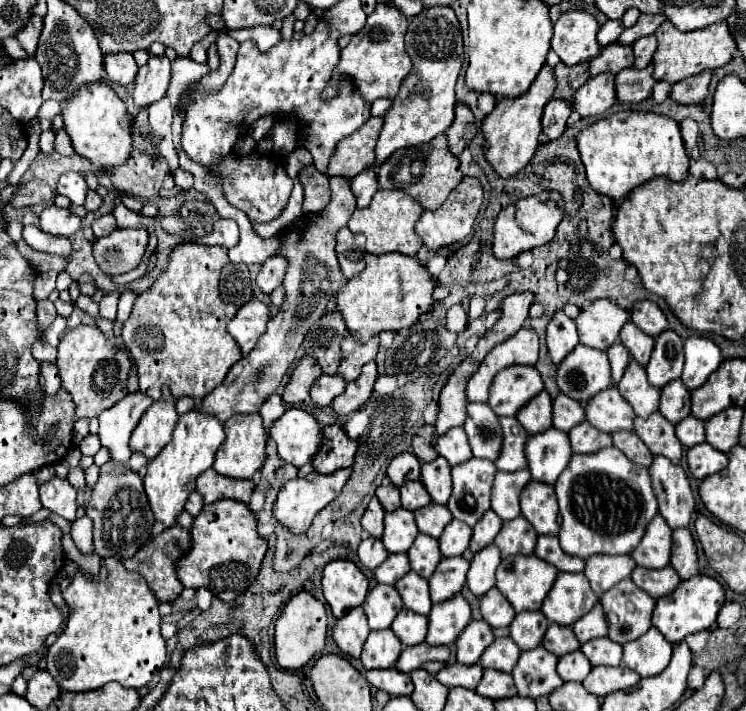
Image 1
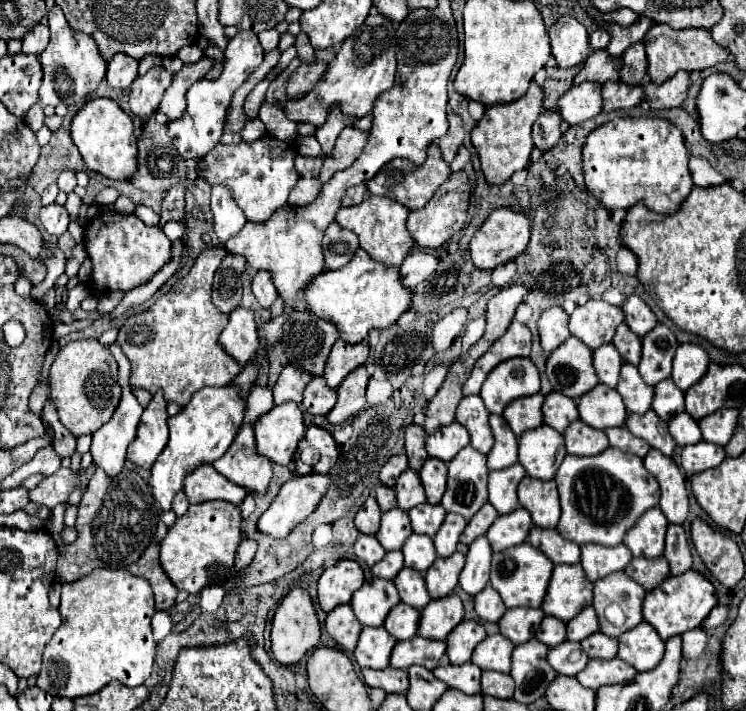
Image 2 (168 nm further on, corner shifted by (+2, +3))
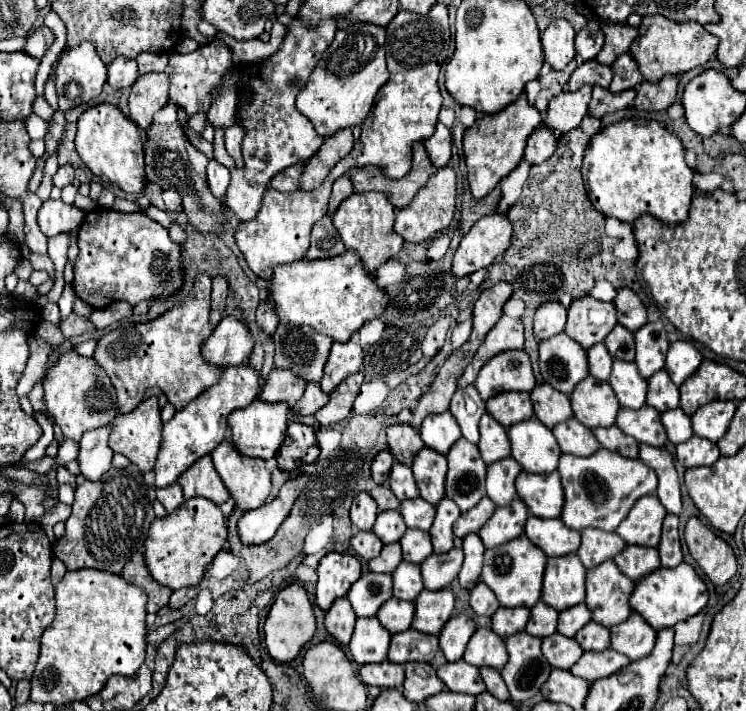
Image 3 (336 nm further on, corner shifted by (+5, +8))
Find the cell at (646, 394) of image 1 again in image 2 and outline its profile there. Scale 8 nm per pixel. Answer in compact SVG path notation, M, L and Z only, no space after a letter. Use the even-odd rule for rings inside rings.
M624 362L622 364L622 372L620 372L620 382L616 386L616 390L620 392L626 410L634 412L634 414L644 414L650 410L652 404L652 396L654 396L654 388L648 386L640 374L638 368Z

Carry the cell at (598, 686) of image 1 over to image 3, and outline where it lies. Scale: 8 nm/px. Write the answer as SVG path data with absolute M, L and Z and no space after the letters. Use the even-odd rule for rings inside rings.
M607 649L607 651L585 651L581 655L581 659L569 669L573 675L593 683L595 679L601 679L601 677L609 677L613 673L619 673L621 669L625 669L629 663L629 659L613 649Z

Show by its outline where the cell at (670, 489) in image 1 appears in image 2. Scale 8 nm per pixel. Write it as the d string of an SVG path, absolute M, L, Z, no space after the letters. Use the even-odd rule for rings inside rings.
M658 450L646 454L644 466L660 484L660 510L670 524L682 524L688 516L688 490L678 466Z

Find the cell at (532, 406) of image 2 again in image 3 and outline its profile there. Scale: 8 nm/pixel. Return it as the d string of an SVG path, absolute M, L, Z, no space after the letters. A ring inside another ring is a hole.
M503 393L485 401L487 413L501 423L503 427L511 427L519 421L527 421L533 417L533 405L529 393Z

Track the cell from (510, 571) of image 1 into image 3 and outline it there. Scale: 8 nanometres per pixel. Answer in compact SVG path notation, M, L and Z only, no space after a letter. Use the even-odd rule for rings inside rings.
M519 535L495 549L485 551L483 581L497 595L501 607L533 607L541 599L541 583L547 555L539 551L525 535Z

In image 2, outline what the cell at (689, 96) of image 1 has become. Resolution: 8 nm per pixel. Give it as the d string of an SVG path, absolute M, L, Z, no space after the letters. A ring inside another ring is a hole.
M678 72L678 76L666 80L666 84L654 84L648 82L644 86L648 104L652 110L662 110L662 108L676 108L686 100L690 88L690 74L688 72Z

